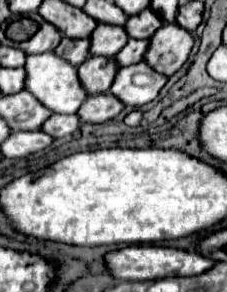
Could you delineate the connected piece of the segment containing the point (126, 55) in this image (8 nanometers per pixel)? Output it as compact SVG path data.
M131 38L127 42L127 46L115 56L117 64L119 66L131 66L131 64L137 64L143 60L145 52L149 48L149 40L137 40L137 38Z

